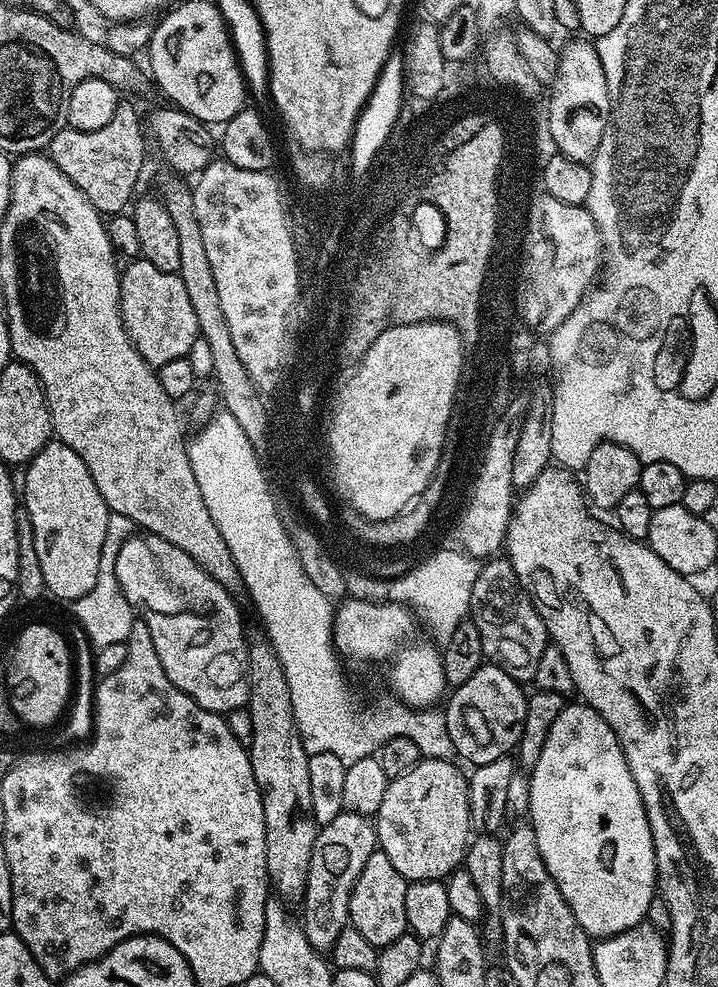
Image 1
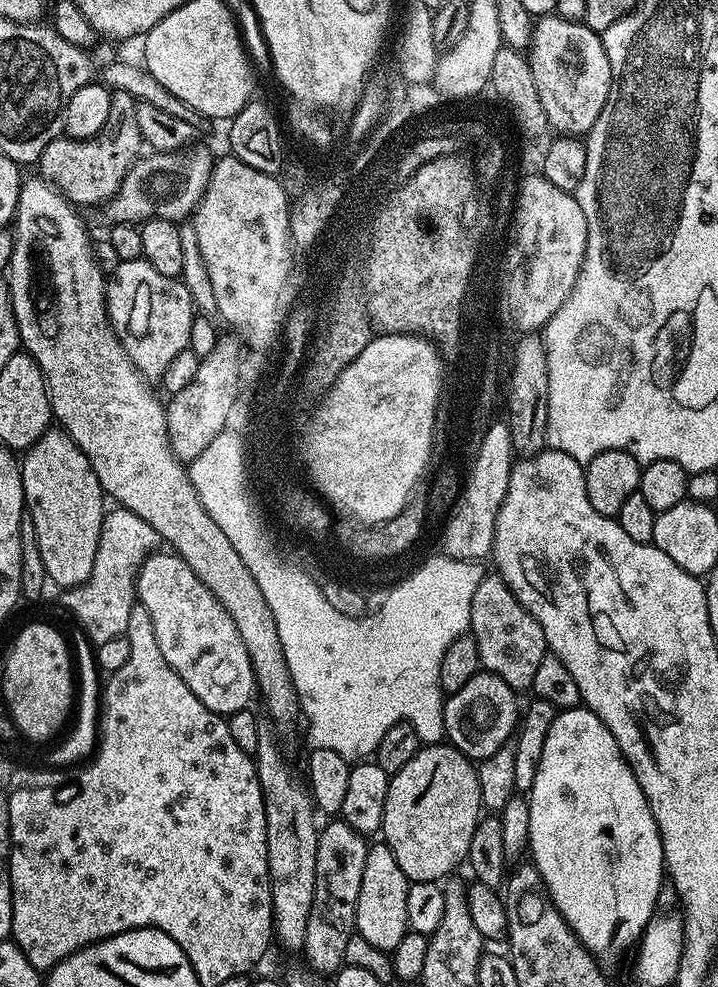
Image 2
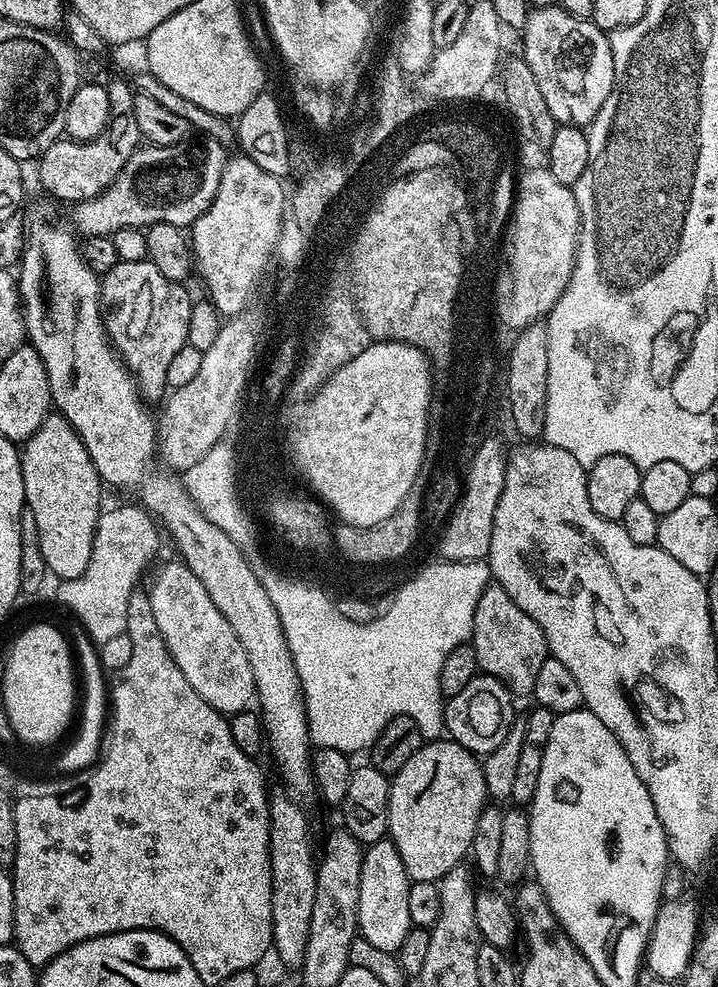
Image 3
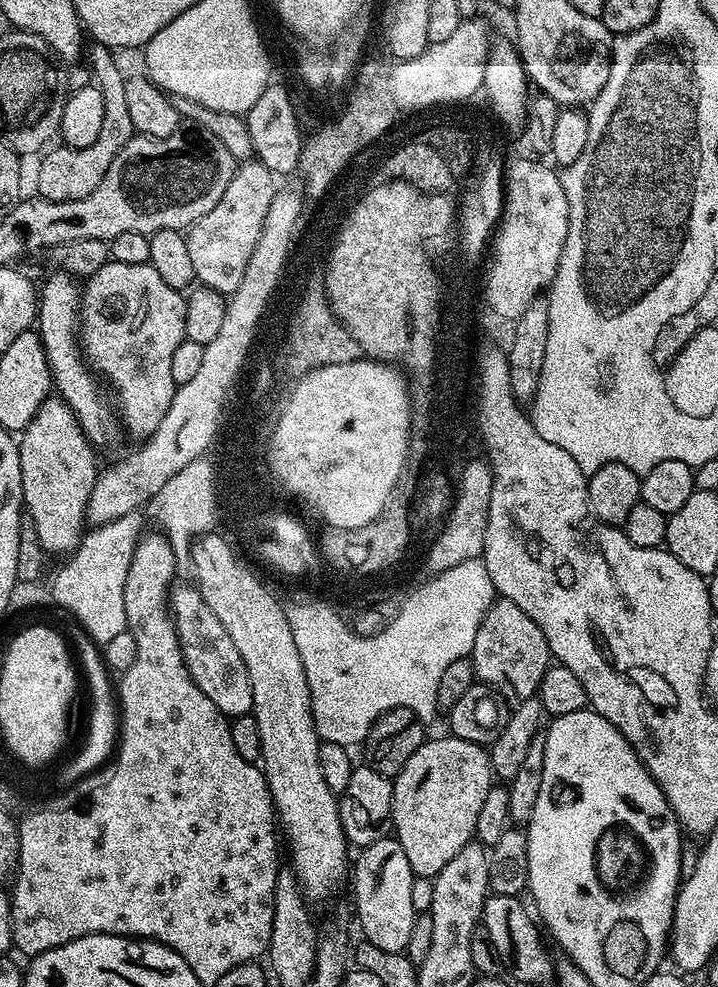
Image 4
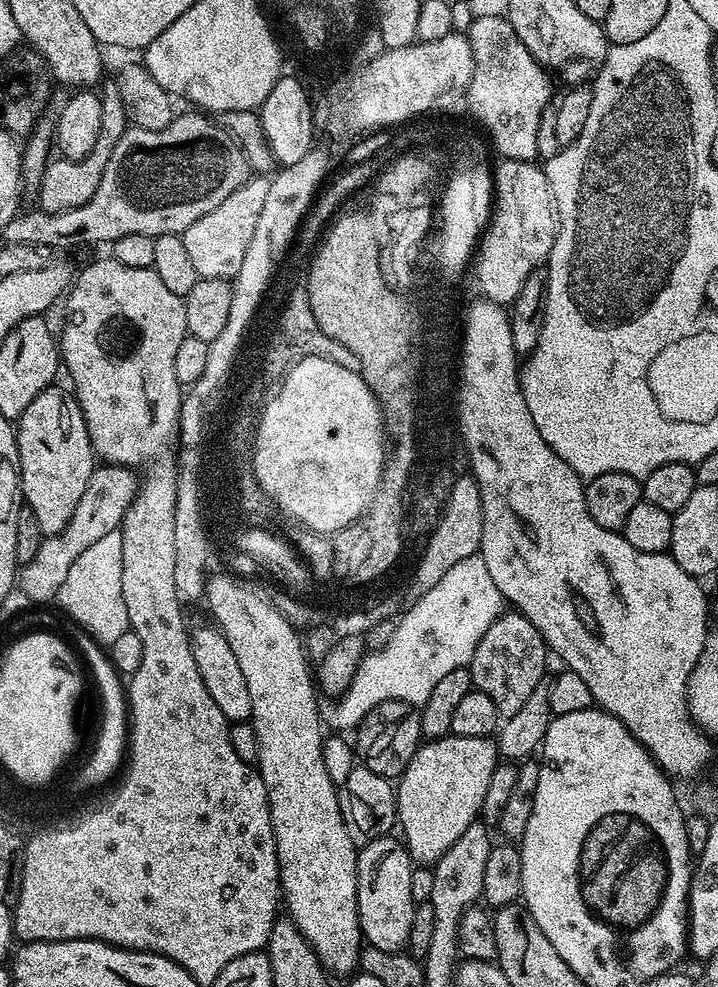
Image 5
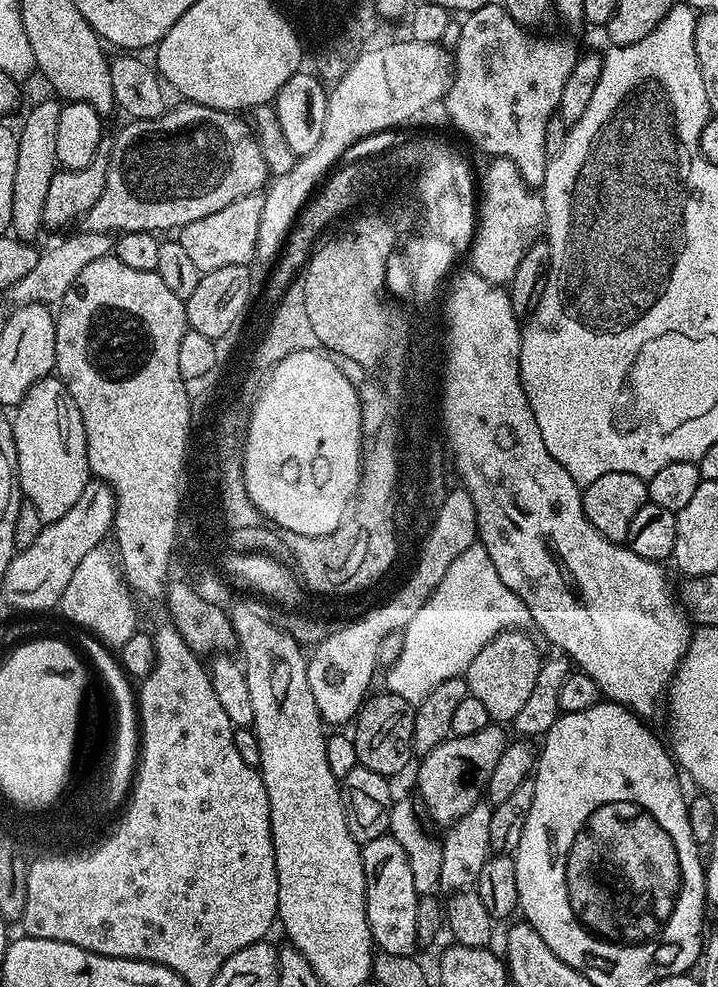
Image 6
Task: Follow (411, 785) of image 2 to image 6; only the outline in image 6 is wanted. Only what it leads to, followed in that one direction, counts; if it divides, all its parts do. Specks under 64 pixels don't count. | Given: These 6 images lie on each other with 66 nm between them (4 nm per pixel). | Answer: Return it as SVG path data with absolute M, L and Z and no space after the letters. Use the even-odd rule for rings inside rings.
M490 722L482 730L478 730L478 734L449 736L446 742L434 746L434 750L430 750L422 757L419 761L420 769L416 772L416 788L420 791L421 801L419 800L419 803L422 805L423 811L428 811L428 816L434 823L441 824L441 826L450 825L458 818L462 818L462 814L469 812L475 804L481 803L488 787L490 774L494 774L494 766L497 764L498 758L502 758L506 746L510 743L510 736L507 736L504 731L505 729L501 725Z

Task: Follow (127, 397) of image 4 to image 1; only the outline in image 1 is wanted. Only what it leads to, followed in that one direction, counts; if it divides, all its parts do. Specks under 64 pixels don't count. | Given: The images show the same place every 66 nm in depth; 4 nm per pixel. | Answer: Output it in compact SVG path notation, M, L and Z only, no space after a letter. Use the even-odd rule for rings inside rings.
M143 258L133 259L120 273L120 313L130 342L144 361L153 366L187 356L200 335L198 318L194 318L190 297L186 295L186 286L182 286L179 275L158 270L158 266Z

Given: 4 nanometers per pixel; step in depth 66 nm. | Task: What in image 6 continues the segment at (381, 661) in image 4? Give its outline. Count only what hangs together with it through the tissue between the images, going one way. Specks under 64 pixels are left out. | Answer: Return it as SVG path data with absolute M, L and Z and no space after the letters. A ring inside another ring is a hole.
M474 543L466 550L462 550L458 558L454 558L454 564L450 566L450 570L446 570L446 578L438 582L426 606L422 606L422 610L418 610L418 614L410 618L402 652L398 654L397 661L386 668L383 687L402 698L419 702L422 698L426 698L426 694L430 694L430 690L434 690L434 686L446 682L446 678L464 676L470 662L474 662L474 654L478 654L478 650L482 650L482 646L494 639L499 632L524 630L531 624L530 614L518 598L518 594L510 591L506 582L498 578L498 570L494 570L490 554L486 554L480 543Z

